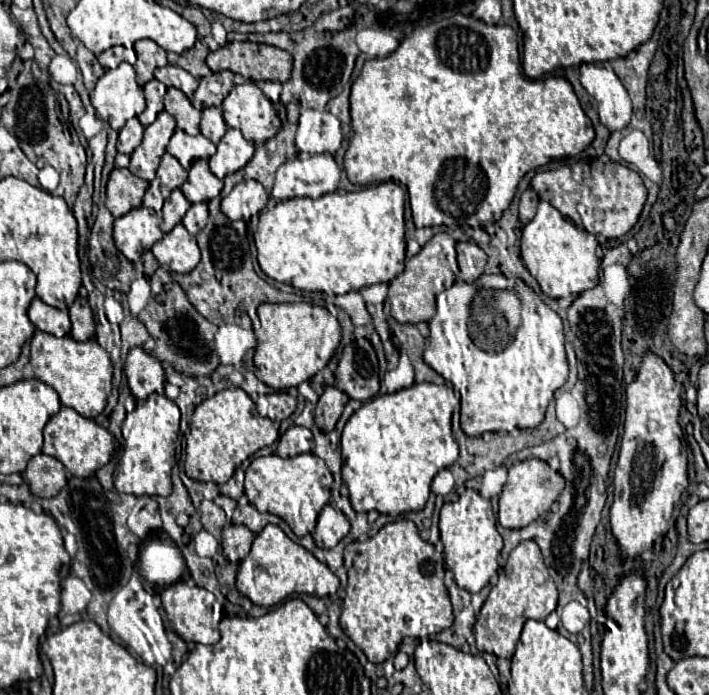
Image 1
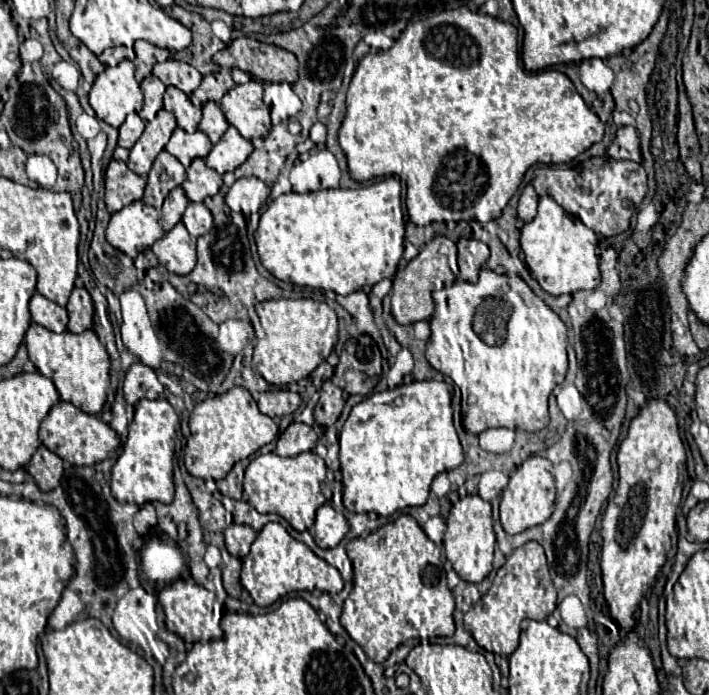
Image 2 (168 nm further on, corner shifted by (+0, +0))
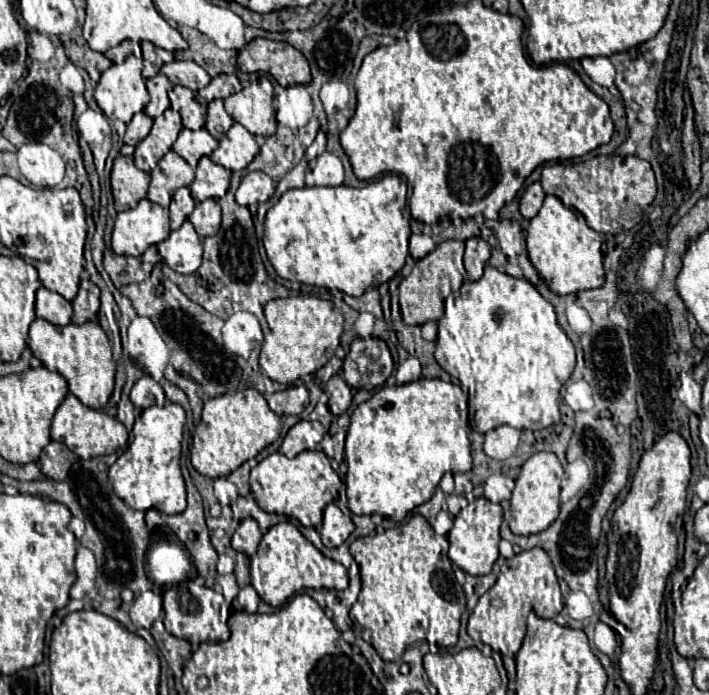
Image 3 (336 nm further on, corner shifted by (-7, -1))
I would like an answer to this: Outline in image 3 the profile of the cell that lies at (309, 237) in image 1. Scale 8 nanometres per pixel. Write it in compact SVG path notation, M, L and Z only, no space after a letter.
M385 174L361 188L351 186L305 186L287 190L275 206L267 210L263 246L275 272L291 282L303 282L329 290L341 290L349 296L361 296L369 286L389 282L407 260L409 222L403 216L407 206L407 182L399 174Z

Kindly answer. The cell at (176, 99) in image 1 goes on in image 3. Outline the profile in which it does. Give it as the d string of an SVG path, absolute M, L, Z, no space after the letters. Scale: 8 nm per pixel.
M175 86L173 94L177 96L177 104L179 104L179 112L183 118L183 126L189 130L199 130L205 126L205 116L207 116L207 108L201 106L195 100L195 94L191 90L187 90L185 86Z

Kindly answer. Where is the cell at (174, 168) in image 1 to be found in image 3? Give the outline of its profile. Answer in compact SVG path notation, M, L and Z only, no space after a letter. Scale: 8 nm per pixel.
M169 150L157 164L157 168L151 170L151 184L149 184L149 194L147 198L163 208L169 206L171 196L175 190L189 186L195 180L195 172L179 154Z

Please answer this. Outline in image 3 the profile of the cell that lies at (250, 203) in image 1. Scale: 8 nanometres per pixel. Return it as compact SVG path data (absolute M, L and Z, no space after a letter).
M247 172L235 192L235 200L239 205L246 206L254 215L259 202L267 202L275 192L273 180L263 172Z

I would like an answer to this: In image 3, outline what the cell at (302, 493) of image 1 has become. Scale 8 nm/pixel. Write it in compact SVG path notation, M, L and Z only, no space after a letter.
M305 450L295 458L273 452L251 470L251 492L257 504L265 512L297 518L305 528L315 528L321 524L323 508L337 500L339 488L341 478L331 468L331 462L323 450Z

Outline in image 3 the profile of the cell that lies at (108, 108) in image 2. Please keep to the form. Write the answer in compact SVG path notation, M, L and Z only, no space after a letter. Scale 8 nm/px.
M127 56L125 62L113 64L101 74L101 80L95 88L95 100L111 120L123 120L127 124L131 122L133 114L147 106L149 94L141 68L141 58Z

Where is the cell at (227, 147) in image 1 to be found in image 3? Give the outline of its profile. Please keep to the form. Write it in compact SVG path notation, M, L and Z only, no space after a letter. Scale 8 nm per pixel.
M233 124L227 130L227 134L219 140L217 150L213 150L209 158L233 172L249 166L257 152L259 152L259 146L253 134L245 126Z

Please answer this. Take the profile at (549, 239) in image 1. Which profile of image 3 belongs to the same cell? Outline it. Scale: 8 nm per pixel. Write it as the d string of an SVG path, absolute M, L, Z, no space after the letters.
M545 196L539 214L529 222L527 250L531 264L555 294L575 294L605 284L601 234L589 228L579 212L563 206L555 196Z

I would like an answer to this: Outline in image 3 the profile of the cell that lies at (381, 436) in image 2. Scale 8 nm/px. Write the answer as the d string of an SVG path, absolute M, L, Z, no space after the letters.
M419 378L415 382L409 382L409 384L401 384L401 386L383 386L379 388L367 402L359 404L355 408L355 412L351 414L351 424L349 424L349 430L347 430L347 440L345 440L345 462L347 462L347 473L345 474L345 487L347 498L347 506L353 514L381 514L385 518L391 518L391 520L403 520L413 508L425 504L439 480L443 478L445 472L467 472L471 470L473 466L473 460L471 460L471 442L468 438L469 431L469 418L468 418L468 395L464 393L459 385L452 382L446 382L443 380L427 380L427 378Z

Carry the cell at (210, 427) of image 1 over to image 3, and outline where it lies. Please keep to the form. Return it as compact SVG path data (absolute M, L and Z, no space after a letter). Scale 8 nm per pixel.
M255 388L237 390L233 394L223 394L209 398L203 406L201 422L196 426L190 460L193 468L209 478L229 476L243 462L255 458L265 446L281 436L281 418L267 406L263 394Z

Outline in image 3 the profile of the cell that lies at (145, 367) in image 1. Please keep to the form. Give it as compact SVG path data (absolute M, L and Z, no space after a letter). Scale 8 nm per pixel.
M143 376L141 380L135 382L135 386L131 390L131 402L137 408L163 406L165 404L165 392L151 376Z

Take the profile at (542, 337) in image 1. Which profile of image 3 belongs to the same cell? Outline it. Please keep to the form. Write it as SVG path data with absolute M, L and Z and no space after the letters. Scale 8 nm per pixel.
M485 266L485 274L477 280L477 282L463 282L461 290L455 292L455 299L447 297L444 302L444 315L439 320L439 336L437 336L437 348L435 348L435 360L439 362L439 366L449 372L451 376L459 378L459 382L465 386L468 390L468 412L471 412L471 428L485 434L501 424L509 424L513 428L519 428L519 430L543 430L551 424L557 424L561 414L559 414L559 390L561 386L569 380L573 368L575 368L575 348L571 344L571 340L567 338L567 334L559 328L557 324L557 316L555 316L555 310L553 306L533 288L533 284L525 278L513 278L505 272L499 272L497 268L493 266Z

